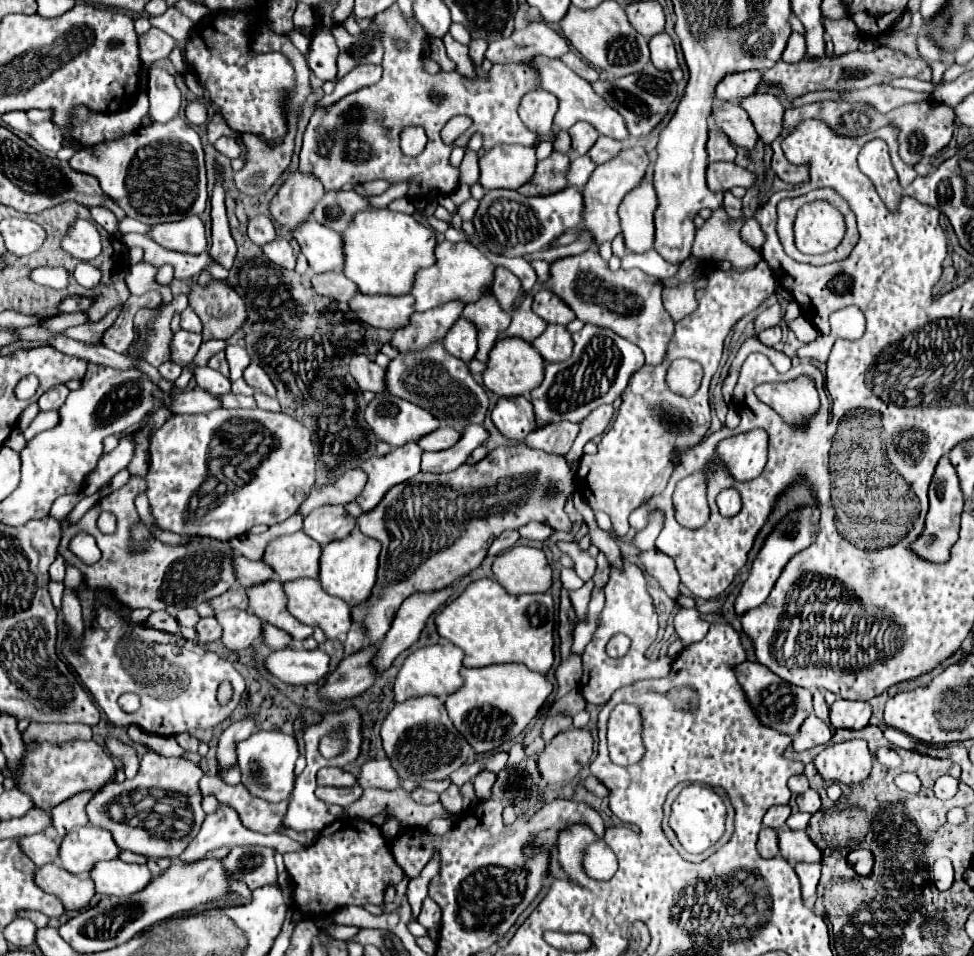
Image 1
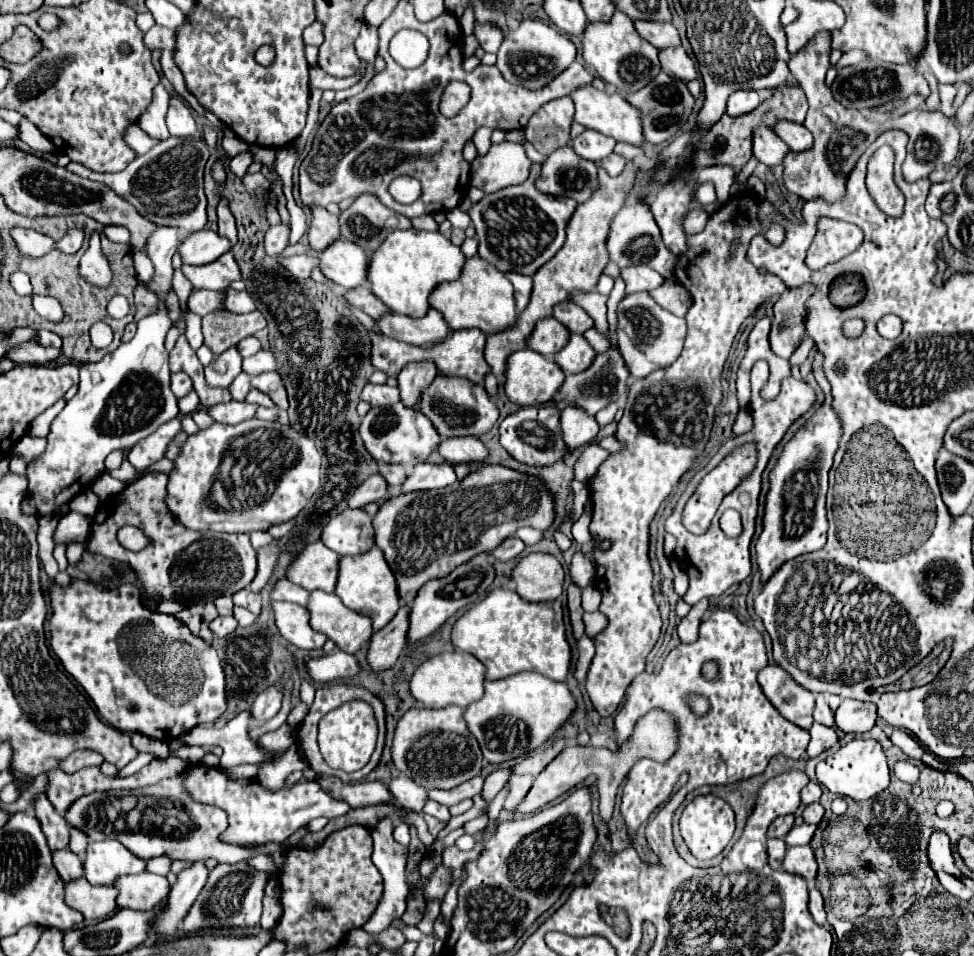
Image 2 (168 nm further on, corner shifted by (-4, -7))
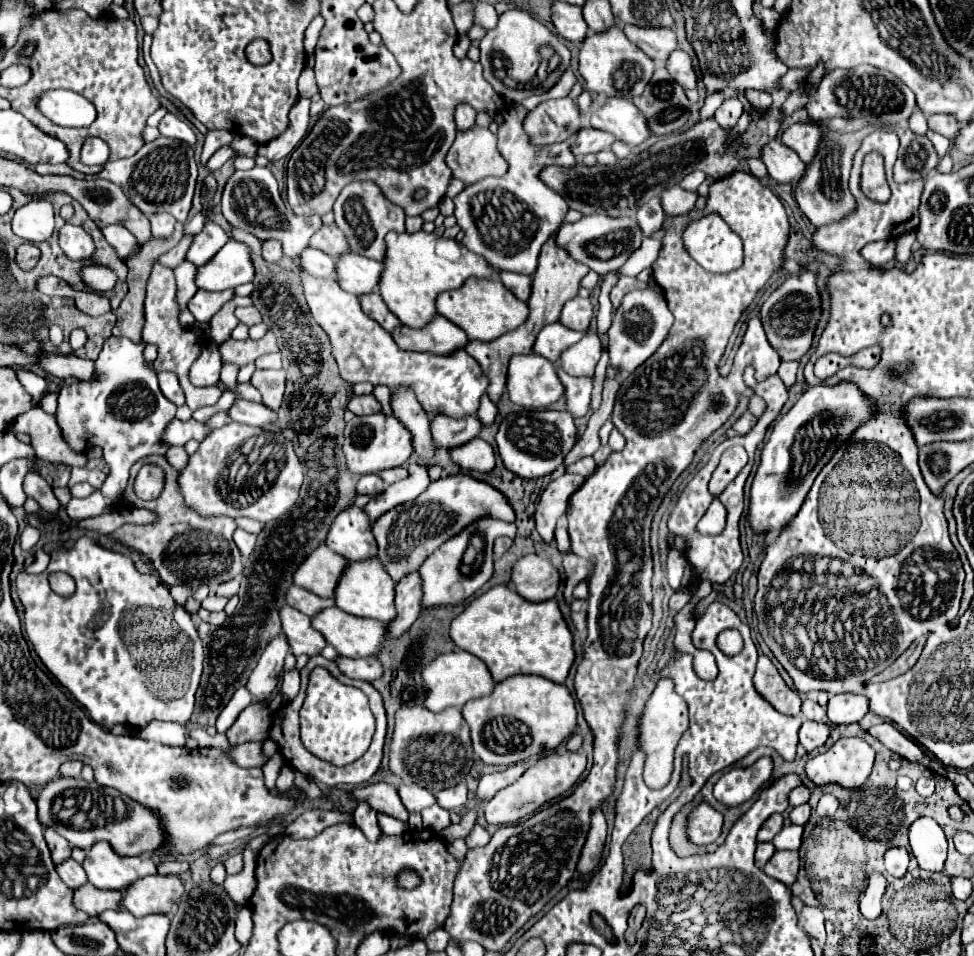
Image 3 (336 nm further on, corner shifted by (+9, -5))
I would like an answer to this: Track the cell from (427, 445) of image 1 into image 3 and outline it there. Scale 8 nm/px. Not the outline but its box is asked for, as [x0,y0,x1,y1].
[448,438,494,472]

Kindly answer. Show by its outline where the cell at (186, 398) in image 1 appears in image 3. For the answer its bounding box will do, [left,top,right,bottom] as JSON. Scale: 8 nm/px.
[228,400,276,426]

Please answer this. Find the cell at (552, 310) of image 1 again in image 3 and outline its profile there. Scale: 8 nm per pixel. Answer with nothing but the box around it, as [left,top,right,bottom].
[560,296,592,330]

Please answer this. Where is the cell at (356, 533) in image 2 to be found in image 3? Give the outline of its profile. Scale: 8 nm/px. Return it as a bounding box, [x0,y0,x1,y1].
[326,504,376,560]

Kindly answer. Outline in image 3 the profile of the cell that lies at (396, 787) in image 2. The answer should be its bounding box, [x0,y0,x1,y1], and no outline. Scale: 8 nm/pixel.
[396,784,436,812]

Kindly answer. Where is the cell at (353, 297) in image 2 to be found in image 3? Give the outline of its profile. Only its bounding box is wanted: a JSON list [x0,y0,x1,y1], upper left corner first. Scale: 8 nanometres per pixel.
[358,290,400,332]

